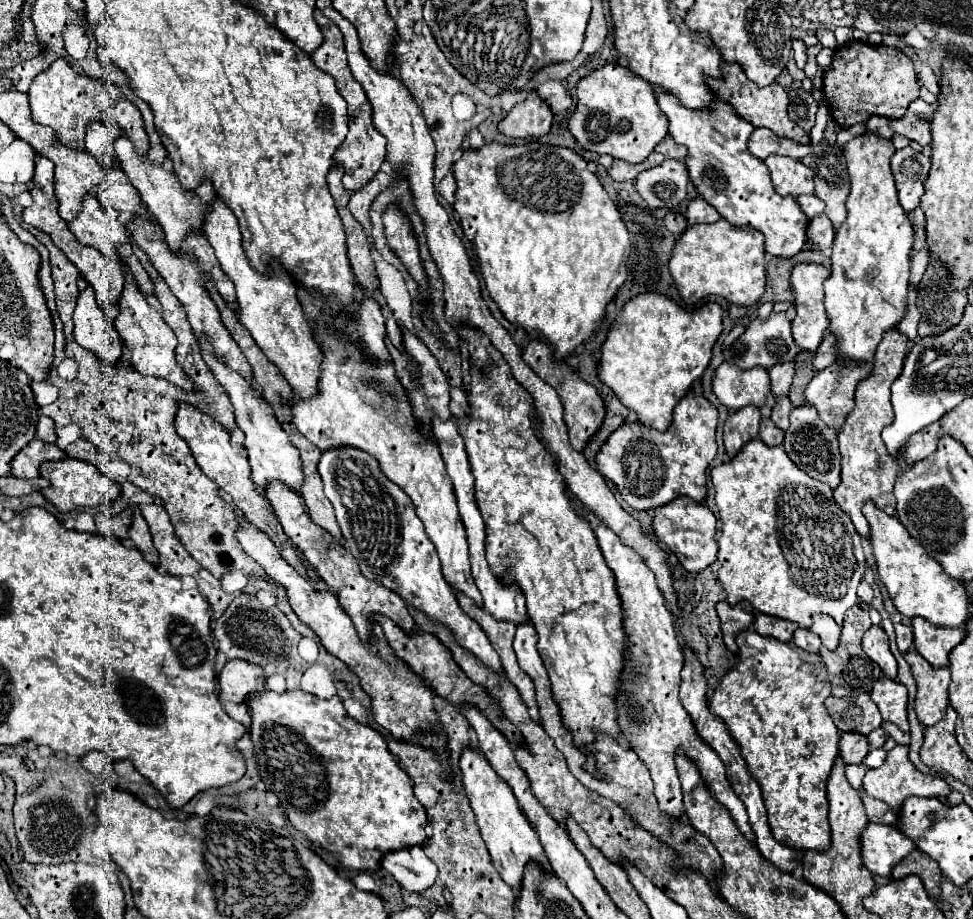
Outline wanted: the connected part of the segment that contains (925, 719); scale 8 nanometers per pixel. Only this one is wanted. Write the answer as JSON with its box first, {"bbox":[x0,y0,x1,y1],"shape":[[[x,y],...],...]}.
{"bbox":[905,648,951,726],"shape":[[[913,648],[905,652],[905,660],[909,662],[917,680],[915,714],[923,726],[933,726],[941,718],[945,718],[945,710],[949,708],[951,672],[949,668],[933,668]]]}

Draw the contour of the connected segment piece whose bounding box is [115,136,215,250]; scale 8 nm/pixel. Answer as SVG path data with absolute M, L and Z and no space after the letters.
M117 136L117 160L121 164L121 168L125 170L125 174L129 176L131 184L137 188L141 200L147 204L147 210L157 218L157 222L163 226L165 230L165 238L167 244L171 246L171 250L179 250L181 248L181 240L191 232L191 230L199 230L201 222L203 222L203 212L207 208L207 204L213 200L215 192L213 192L213 184L211 180L201 180L199 188L195 190L185 190L179 182L179 178L173 172L165 172L163 166L153 164L151 160L147 160L147 156L137 154L137 150L133 148L133 142L127 136Z

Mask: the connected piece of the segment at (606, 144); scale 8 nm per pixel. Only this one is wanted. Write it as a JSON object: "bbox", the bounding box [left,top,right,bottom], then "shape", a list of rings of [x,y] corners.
{"bbox":[569,64,669,164],"shape":[[[605,64],[597,70],[593,70],[589,76],[581,78],[577,84],[577,108],[569,120],[569,132],[575,136],[575,140],[581,144],[581,148],[597,152],[597,154],[611,154],[613,158],[621,158],[625,162],[637,164],[643,162],[653,148],[667,136],[669,120],[661,112],[657,98],[651,90],[651,84],[641,80],[639,76],[633,76],[627,68],[619,64]]]}

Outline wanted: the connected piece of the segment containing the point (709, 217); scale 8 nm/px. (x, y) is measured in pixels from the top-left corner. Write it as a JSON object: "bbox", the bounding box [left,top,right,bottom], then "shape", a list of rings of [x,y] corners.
{"bbox":[685,198,721,224],"shape":[[[695,198],[695,200],[689,202],[685,218],[687,218],[689,224],[713,224],[713,222],[717,222],[721,216],[719,216],[719,212],[717,212],[711,204],[707,204],[703,198]]]}

